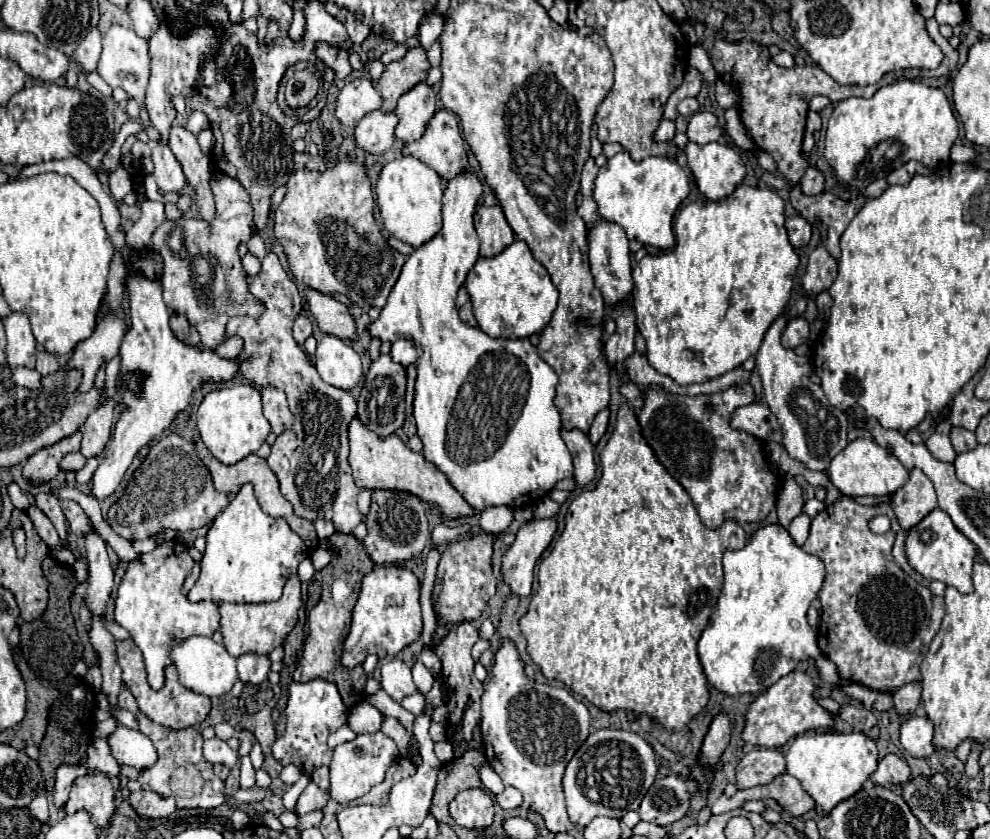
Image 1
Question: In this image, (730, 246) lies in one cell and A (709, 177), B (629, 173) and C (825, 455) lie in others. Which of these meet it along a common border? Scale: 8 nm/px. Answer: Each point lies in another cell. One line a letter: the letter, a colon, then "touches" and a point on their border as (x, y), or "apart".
A: touches (724, 197)
B: touches (673, 232)
C: touches (765, 334)

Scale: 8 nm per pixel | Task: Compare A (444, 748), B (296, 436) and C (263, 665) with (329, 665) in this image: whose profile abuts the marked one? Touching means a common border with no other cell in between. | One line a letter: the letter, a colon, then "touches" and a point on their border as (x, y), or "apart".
A: apart
B: touches (342, 532)
C: apart

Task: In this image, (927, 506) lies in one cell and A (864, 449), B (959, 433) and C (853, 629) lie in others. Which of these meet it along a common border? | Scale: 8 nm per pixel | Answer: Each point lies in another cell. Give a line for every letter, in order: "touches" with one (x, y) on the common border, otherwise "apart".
A: touches (902, 485)
B: apart
C: touches (894, 514)

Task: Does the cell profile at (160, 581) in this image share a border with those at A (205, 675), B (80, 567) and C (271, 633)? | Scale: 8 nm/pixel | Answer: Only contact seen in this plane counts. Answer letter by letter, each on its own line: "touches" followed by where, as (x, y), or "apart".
A: touches (183, 638)
B: apart
C: touches (219, 615)

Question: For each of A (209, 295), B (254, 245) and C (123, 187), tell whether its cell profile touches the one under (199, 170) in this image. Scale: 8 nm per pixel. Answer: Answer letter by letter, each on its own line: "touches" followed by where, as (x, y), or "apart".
A: touches (213, 201)
B: apart
C: apart

